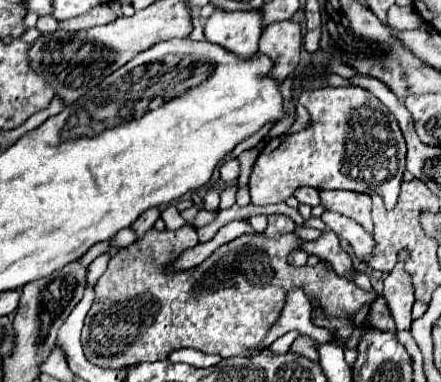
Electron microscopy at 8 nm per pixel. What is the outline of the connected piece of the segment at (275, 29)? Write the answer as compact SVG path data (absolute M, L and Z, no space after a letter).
M280 21L270 23L262 31L258 55L266 55L272 59L274 67L270 77L282 83L296 71L300 59L300 47L302 47L300 25L294 21Z

